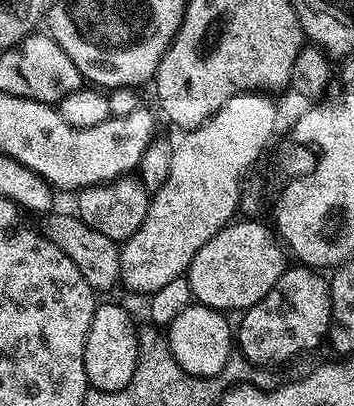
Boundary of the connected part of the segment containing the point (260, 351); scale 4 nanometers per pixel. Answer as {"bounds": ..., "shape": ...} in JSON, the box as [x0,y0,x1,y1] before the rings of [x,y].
{"bounds":[235,265,333,369],"shape":[[[300,265],[290,266],[275,281],[273,288],[255,305],[245,308],[240,316],[241,324],[235,327],[235,347],[240,358],[248,363],[254,363],[257,367],[277,369],[280,363],[289,363],[296,355],[304,351],[313,351],[320,343],[326,342],[329,325],[333,322],[331,313],[330,286],[324,274],[318,273],[314,268]]]}

